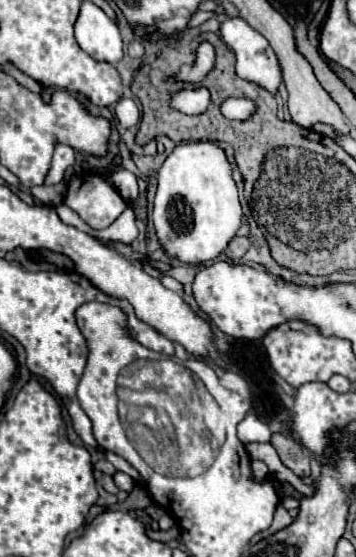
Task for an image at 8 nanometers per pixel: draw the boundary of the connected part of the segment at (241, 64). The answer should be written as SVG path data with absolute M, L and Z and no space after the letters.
M227 17L219 25L219 33L221 33L221 39L225 41L225 45L237 57L237 75L241 79L247 79L247 81L253 81L253 83L265 87L271 93L277 93L277 87L283 81L281 79L281 67L277 63L277 57L275 57L273 49L269 47L267 39L261 33L257 33L243 17Z

